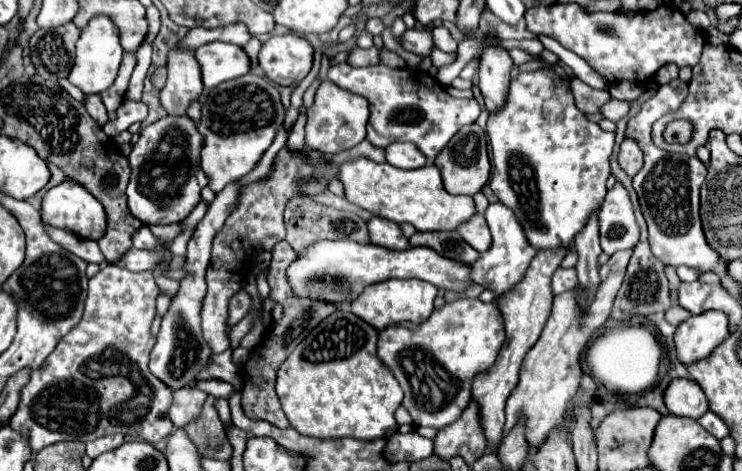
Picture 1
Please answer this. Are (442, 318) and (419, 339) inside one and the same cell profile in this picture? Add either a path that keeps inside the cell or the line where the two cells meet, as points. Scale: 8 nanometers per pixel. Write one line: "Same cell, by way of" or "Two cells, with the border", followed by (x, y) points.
Same cell, by way of (430, 330)

